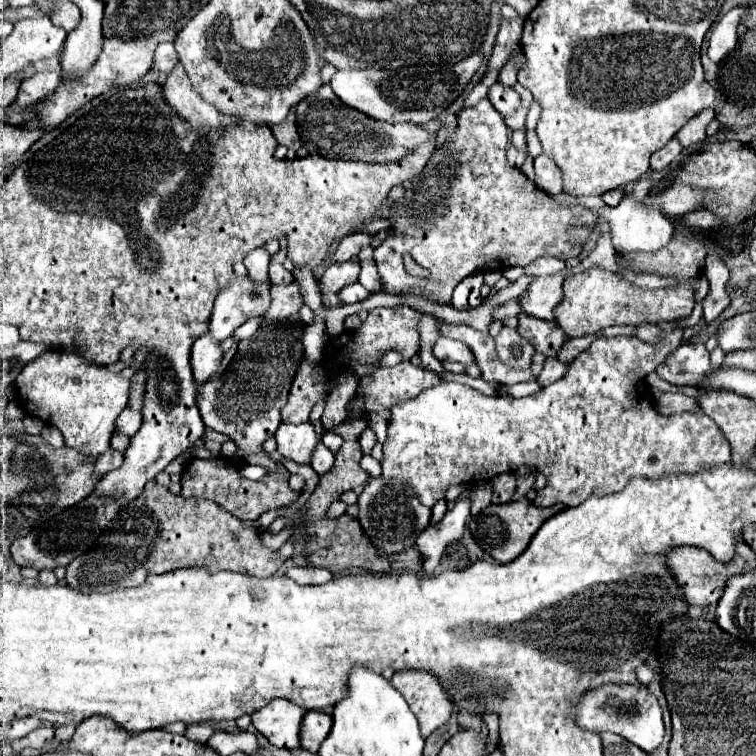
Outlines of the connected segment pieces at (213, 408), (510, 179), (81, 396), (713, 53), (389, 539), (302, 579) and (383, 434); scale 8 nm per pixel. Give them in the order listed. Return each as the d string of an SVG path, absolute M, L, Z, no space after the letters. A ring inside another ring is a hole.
M272 321L262 325L250 339L242 339L230 367L198 391L198 409L204 425L226 433L242 453L262 451L262 443L282 423L280 411L288 401L294 375L304 357L302 335L302 323Z
M482 99L478 105L470 109L462 109L458 115L458 127L454 137L434 151L428 165L418 173L406 195L400 201L392 203L390 213L390 231L380 247L374 249L374 261L378 265L378 273L382 279L382 287L390 295L402 295L410 289L420 289L424 297L436 305L448 305L452 299L454 287L474 275L494 271L500 265L500 271L508 267L524 267L536 257L552 255L558 259L578 257L584 249L586 239L572 241L568 231L574 227L586 227L590 233L596 227L598 213L588 209L586 205L562 205L542 189L534 185L518 167L510 165L506 159L508 147L508 127L502 115L492 107L488 99ZM404 255L410 255L420 267L428 269L426 279L418 279L406 273Z
M50 351L34 359L16 377L14 387L28 415L58 427L68 447L76 447L90 457L100 457L110 447L116 419L126 409L130 397L130 377L122 377L120 371L110 371L106 365L86 361L68 351Z
M744 7L730 9L714 27L710 41L708 41L708 57L718 63L724 57L724 49L734 49L736 45L736 27L740 23Z
M384 477L368 479L364 491L360 493L358 505L360 505L360 523L364 525L366 535L384 553L398 553L404 551L406 547L412 547L418 535L428 527L432 513L430 507L418 503L418 497L410 483Z
M290 567L286 575L300 585L318 585L332 579L332 573L328 569L316 569L316 567Z
M372 412L369 413L367 423L368 426L376 434L377 440L383 444L387 437L387 427L388 427L387 421L382 419L376 413Z

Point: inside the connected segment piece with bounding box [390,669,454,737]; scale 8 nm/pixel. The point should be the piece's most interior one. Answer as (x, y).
(428, 700)

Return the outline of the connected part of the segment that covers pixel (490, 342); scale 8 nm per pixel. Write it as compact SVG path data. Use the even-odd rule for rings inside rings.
M438 317L438 325L440 325L440 333L452 339L458 339L462 343L466 343L470 347L470 351L476 357L476 363L482 371L482 379L486 381L494 381L500 385L512 385L512 383L522 383L522 381L536 381L536 375L530 371L530 367L526 369L512 369L506 363L502 363L498 359L496 347L494 347L494 339L488 331L476 331L468 325L454 325L448 323L444 319Z

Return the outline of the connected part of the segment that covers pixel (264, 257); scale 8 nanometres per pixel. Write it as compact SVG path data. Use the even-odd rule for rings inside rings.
M256 247L254 251L250 251L244 261L242 261L248 269L248 275L252 279L258 279L262 283L268 283L268 263L270 263L270 255L266 253L264 247Z

